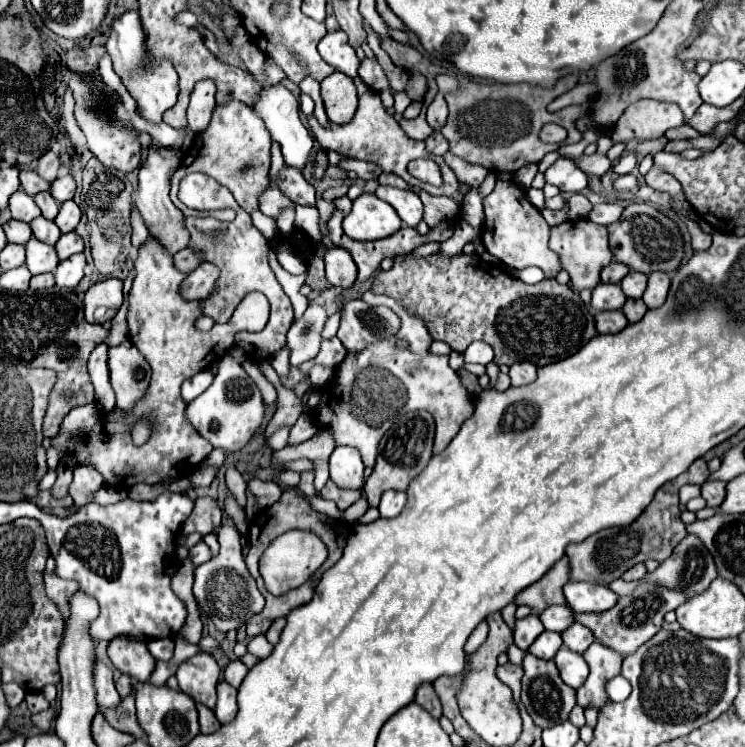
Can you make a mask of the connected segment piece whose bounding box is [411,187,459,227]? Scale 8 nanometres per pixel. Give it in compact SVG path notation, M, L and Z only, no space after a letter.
M411 187L423 201L425 205L425 213L423 213L423 221L429 227L437 227L439 223L449 223L455 225L459 221L459 205L447 197L435 197L429 195L427 191L421 191L419 187Z

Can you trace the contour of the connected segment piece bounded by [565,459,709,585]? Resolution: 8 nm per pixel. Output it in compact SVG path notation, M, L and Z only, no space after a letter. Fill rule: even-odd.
M697 459L691 463L691 467L685 473L681 473L673 481L665 483L657 491L655 499L649 503L649 507L641 513L641 517L635 523L631 523L627 527L603 529L591 537L587 537L581 543L569 545L565 555L569 557L571 581L587 581L587 583L597 583L597 585L609 585L611 581L619 579L627 569L631 569L637 563L643 563L647 559L657 559L659 563L665 561L673 553L677 539L681 541L687 535L685 523L681 521L681 511L679 511L679 487L683 487L689 481L707 481L707 477L709 477L707 461ZM653 543L655 543L655 557L651 557L653 555Z

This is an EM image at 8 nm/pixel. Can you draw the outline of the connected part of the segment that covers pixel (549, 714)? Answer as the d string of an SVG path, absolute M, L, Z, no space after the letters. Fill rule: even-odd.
M527 651L523 657L523 669L525 669L525 677L523 677L521 703L527 707L527 713L531 715L535 725L539 725L541 729L547 729L547 727L567 721L569 711L575 707L575 691L561 681L555 663L537 659Z

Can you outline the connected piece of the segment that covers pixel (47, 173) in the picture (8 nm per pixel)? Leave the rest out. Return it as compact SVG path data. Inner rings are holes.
M47 151L47 153L39 159L37 173L39 173L45 181L53 183L53 181L57 179L57 171L59 171L59 167L61 167L61 159L59 159L53 151Z

